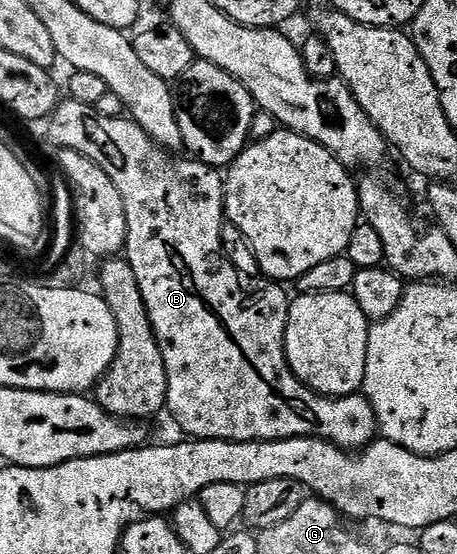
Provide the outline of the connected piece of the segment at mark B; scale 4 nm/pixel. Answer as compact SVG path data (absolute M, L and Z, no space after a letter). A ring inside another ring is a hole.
M68 99L62 100L57 109L51 114L47 121L49 126L49 137L57 144L58 150L70 149L71 151L79 151L79 155L87 155L87 159L91 159L91 163L99 163L99 167L103 167L103 171L107 171L107 176L111 179L111 183L115 183L116 189L119 190L119 195L123 195L123 211L125 212L125 218L127 219L127 239L125 240L125 247L123 250L124 256L127 258L131 271L135 271L135 279L139 283L139 291L143 295L143 303L147 307L147 315L151 319L151 327L153 328L153 334L157 340L157 346L159 351L163 355L163 363L165 364L165 370L167 371L167 399L165 404L167 406L167 413L177 420L177 425L182 429L182 434L188 435L193 439L200 439L203 441L286 441L289 437L301 437L301 417L309 417L309 421L325 421L325 417L329 417L329 421L333 421L333 405L337 405L337 417L357 417L357 421L353 421L353 425L345 425L345 429L349 429L349 433L345 433L345 450L357 451L362 447L369 444L374 440L375 434L369 430L369 417L373 413L373 408L369 400L363 395L354 395L352 397L322 397L321 394L316 393L313 389L308 389L307 386L301 382L296 375L294 375L292 369L289 367L289 360L285 358L285 328L287 327L287 315L289 314L289 302L291 300L290 294L285 294L280 284L275 281L266 279L264 276L256 275L257 277L248 277L245 273L240 273L227 258L221 254L221 224L226 224L227 218L225 215L225 183L222 174L218 172L214 166L204 165L202 161L196 159L188 159L184 161L183 158L177 157L181 155L174 155L172 152L166 151L159 145L154 145L153 140L148 137L141 126L136 121L130 119L128 116L122 115L115 118L107 118L104 115L96 113L94 106L84 105L78 101L70 101ZM301 405L317 405L317 417L313 417L313 413L301 413Z

